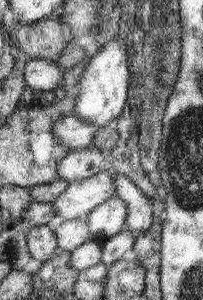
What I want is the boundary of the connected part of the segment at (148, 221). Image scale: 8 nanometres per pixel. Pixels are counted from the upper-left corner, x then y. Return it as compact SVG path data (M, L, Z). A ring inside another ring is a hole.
M122 173L113 174L113 185L116 187L116 197L126 203L126 225L130 232L141 234L148 232L154 224L154 208L152 201L142 190Z

